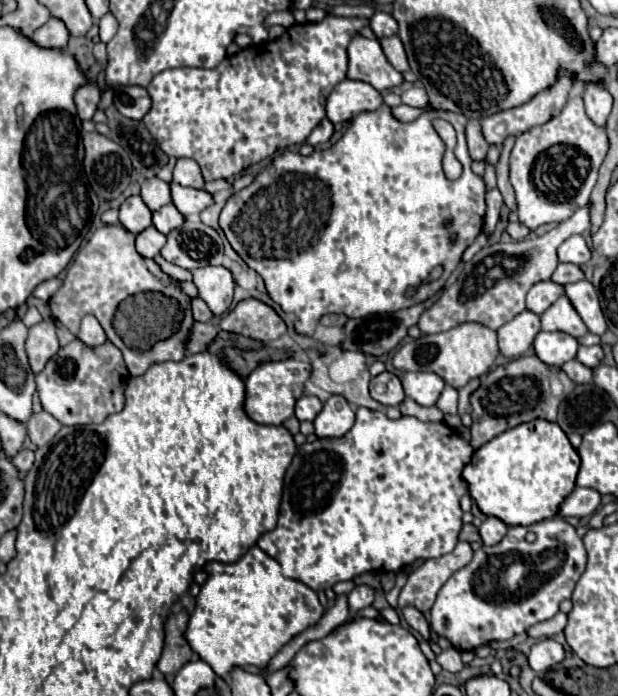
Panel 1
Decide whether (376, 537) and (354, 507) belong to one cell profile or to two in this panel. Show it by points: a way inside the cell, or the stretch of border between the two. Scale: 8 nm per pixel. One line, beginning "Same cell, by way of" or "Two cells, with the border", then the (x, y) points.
Same cell, by way of (368, 523)

